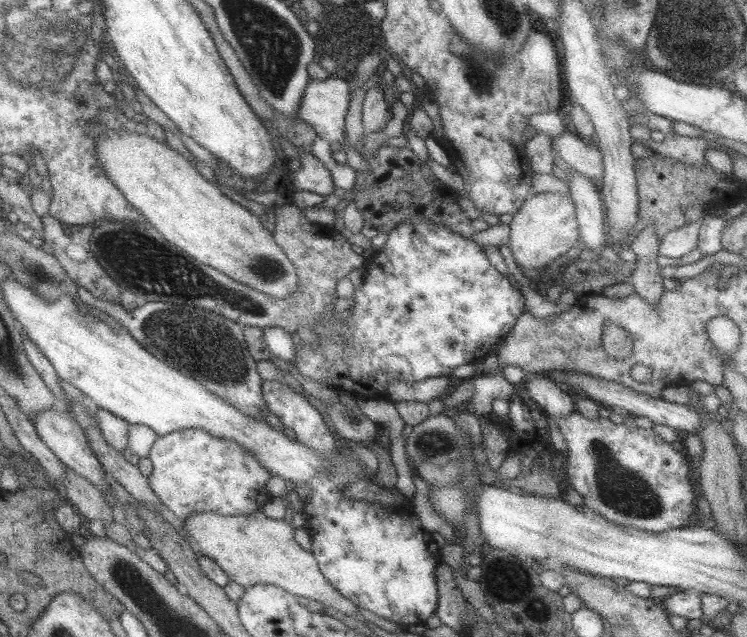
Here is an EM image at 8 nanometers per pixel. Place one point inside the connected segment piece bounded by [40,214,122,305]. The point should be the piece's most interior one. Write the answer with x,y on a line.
70,245

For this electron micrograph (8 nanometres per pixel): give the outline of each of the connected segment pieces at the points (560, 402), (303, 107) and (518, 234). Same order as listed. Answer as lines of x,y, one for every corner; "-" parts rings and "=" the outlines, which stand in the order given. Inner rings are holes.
535,373
525,384
528,395
552,418
574,411
574,398
555,385
549,374
=
332,75
325,80
309,78
299,100
296,118
313,127
323,140
341,143
345,136
343,126
350,91
349,83
=
543,192
527,197
512,215
508,248
515,264
528,276
545,269
564,252
580,245
572,200
563,193

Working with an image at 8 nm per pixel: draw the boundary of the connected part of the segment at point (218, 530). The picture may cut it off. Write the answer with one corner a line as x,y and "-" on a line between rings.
261,511
239,514
239,516
221,516
215,514
215,512
193,512
191,516
187,516
182,521
182,526
183,532
187,533
198,544
199,550
196,554
203,554
215,561
231,581
240,584
242,587
249,588
253,584
272,584
283,588
289,594
320,602
323,606
333,608
333,610
337,610
345,616
353,617
357,614
358,606
341,596
339,591
335,590
325,580
312,553
297,544
293,539
294,529
283,519
267,518

